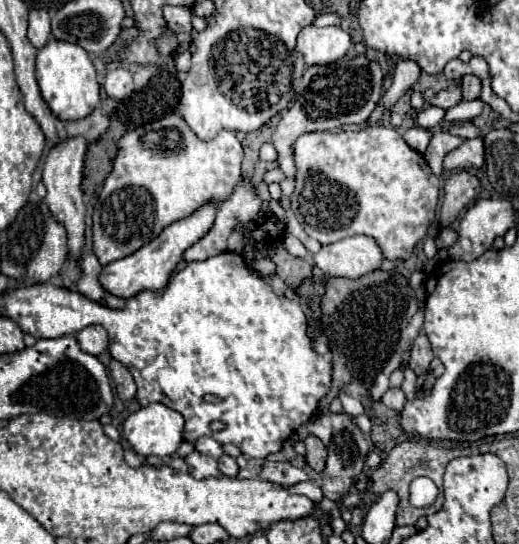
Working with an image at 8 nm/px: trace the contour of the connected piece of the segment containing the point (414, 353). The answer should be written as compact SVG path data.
M421 331L419 337L415 339L413 343L413 349L411 349L411 357L409 357L409 363L407 367L411 367L417 375L423 375L429 371L429 365L433 361L433 351L431 351L431 343L427 339L427 335Z

